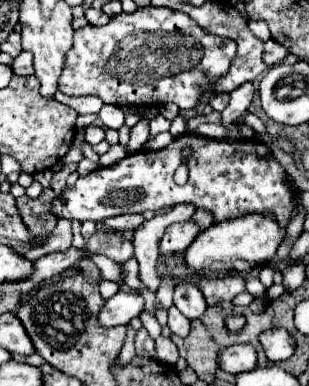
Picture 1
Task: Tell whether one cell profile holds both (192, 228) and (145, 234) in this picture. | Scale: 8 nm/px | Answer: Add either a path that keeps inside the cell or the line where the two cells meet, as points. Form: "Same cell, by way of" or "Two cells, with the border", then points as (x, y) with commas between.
Two cells, with the border (159, 254), (158, 245), (159, 240), (163, 237), (163, 232), (174, 223), (183, 223), (184, 221), (191, 220)

